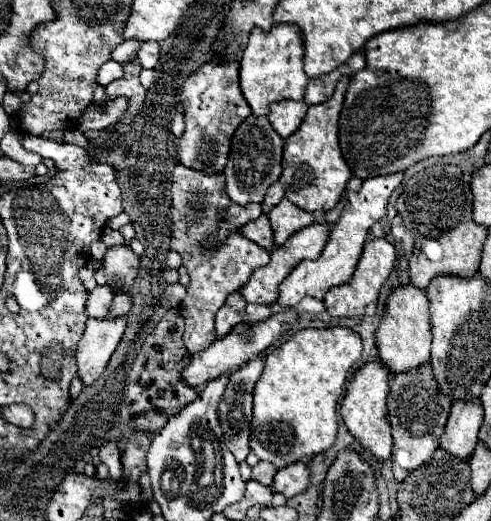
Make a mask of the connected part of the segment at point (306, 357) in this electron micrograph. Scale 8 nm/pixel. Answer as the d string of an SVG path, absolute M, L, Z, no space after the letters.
M329 327L329 329L303 329L297 331L287 343L267 355L265 369L255 383L253 391L253 419L249 447L261 461L273 463L277 469L283 469L291 463L301 461L303 457L315 457L325 453L337 437L337 403L343 395L343 385L349 369L361 357L363 343L361 337L347 327Z

